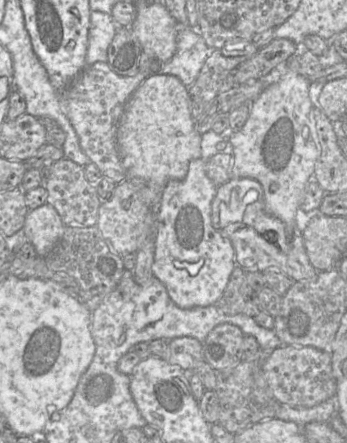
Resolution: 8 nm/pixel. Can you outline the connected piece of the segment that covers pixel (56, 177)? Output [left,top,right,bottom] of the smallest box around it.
[43,158,101,227]

